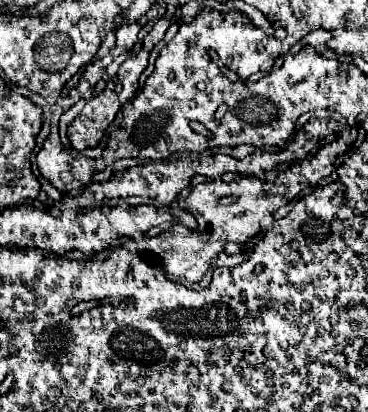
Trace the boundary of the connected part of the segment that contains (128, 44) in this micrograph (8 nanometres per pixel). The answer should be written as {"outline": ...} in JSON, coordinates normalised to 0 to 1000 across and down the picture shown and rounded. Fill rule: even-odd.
{"outline":[[[372,53],[356,58],[351,68],[337,70],[337,75],[307,78],[315,92],[315,107],[299,124],[304,138],[323,136],[337,129],[348,129],[364,107],[375,100],[375,80],[386,68],[386,56]]]}

